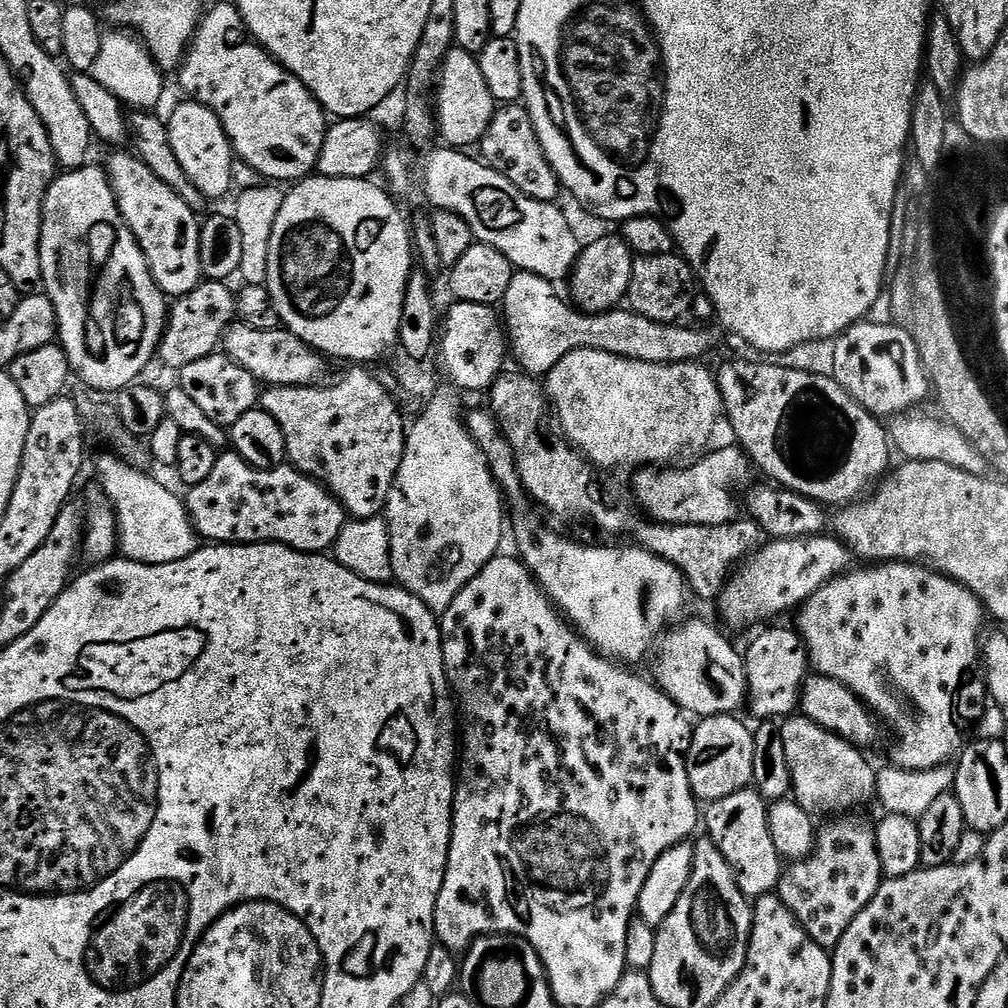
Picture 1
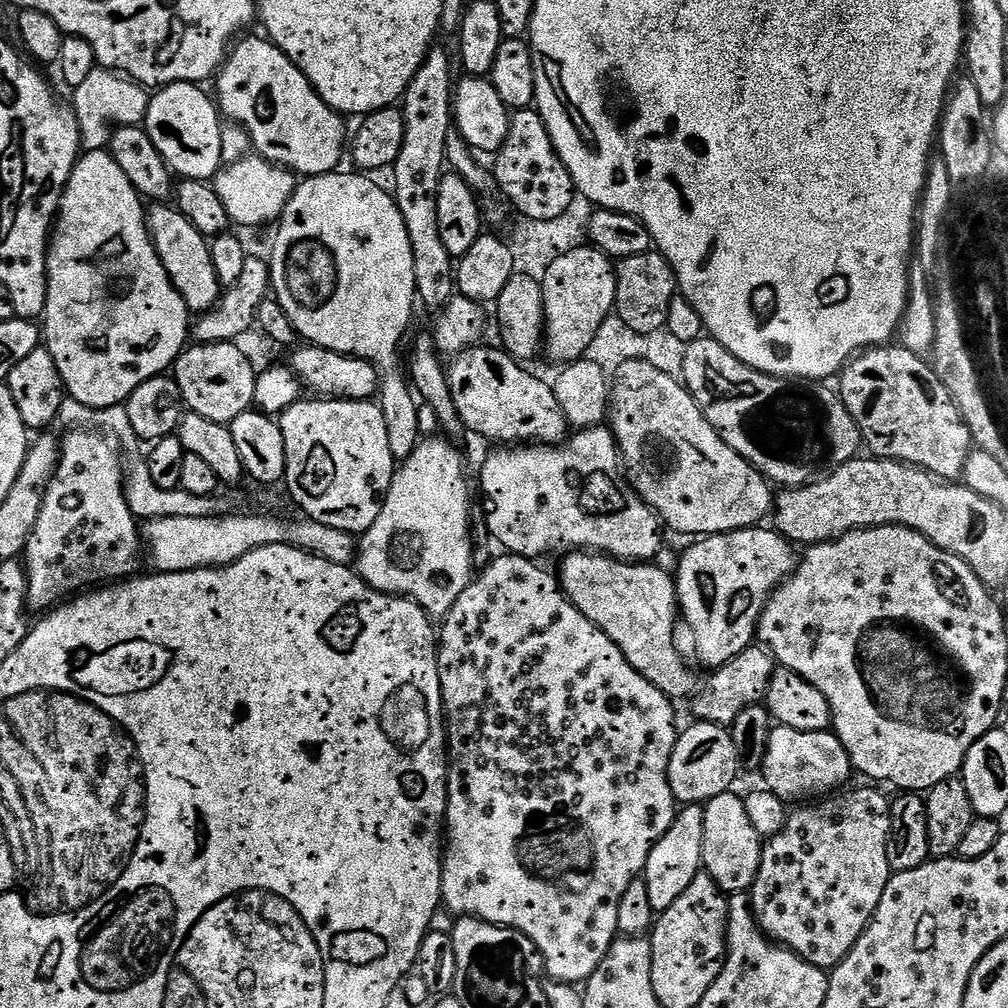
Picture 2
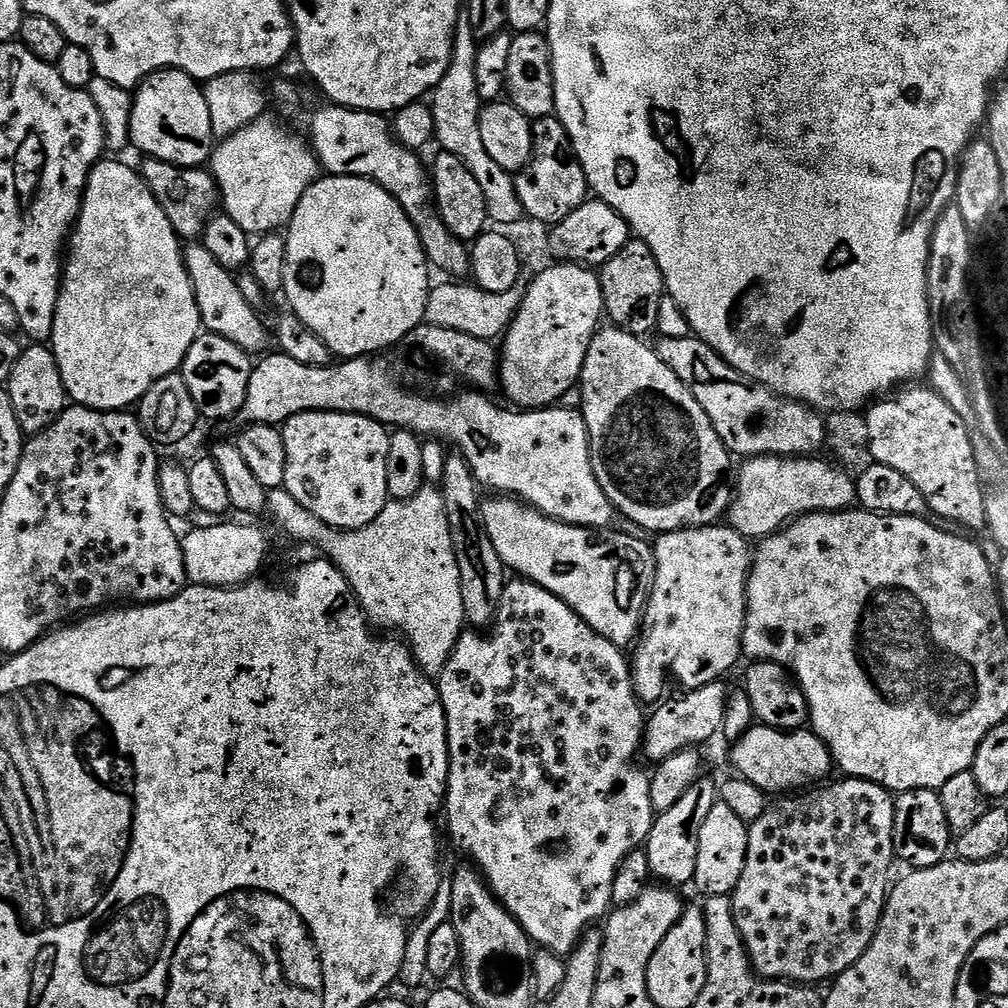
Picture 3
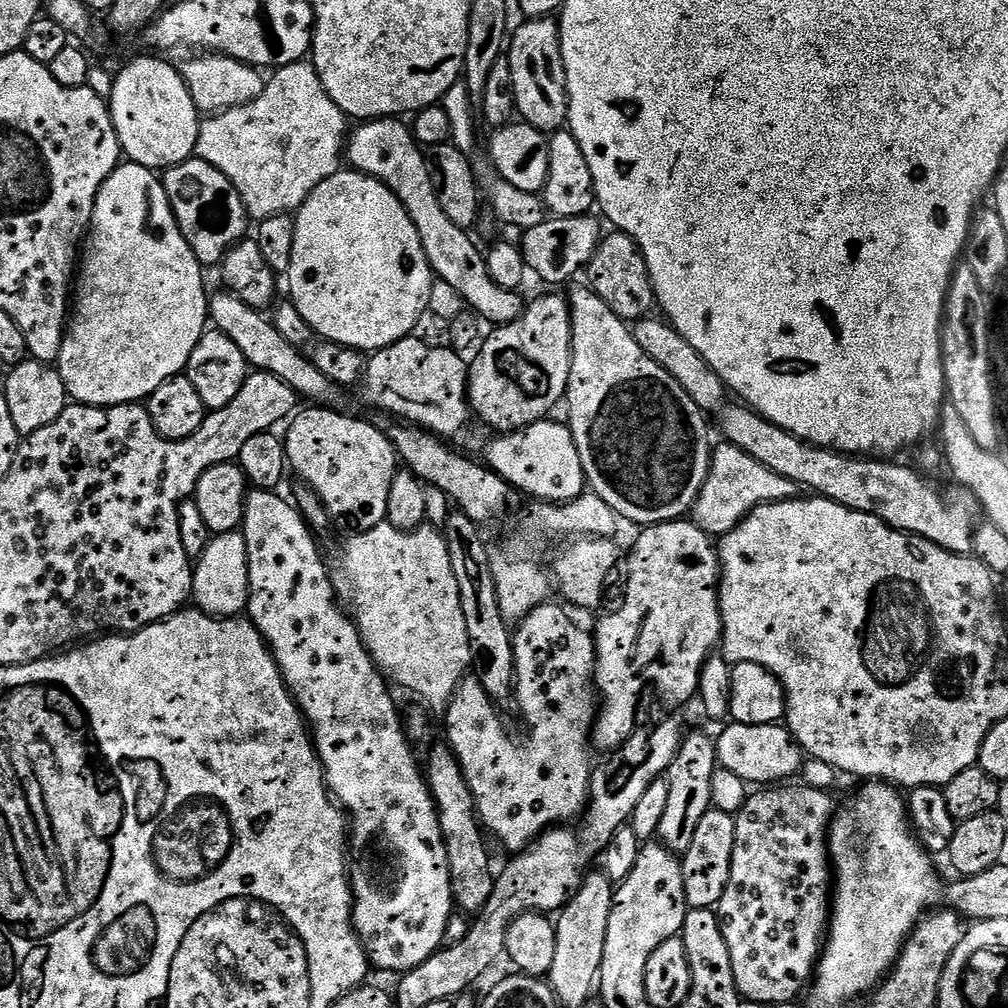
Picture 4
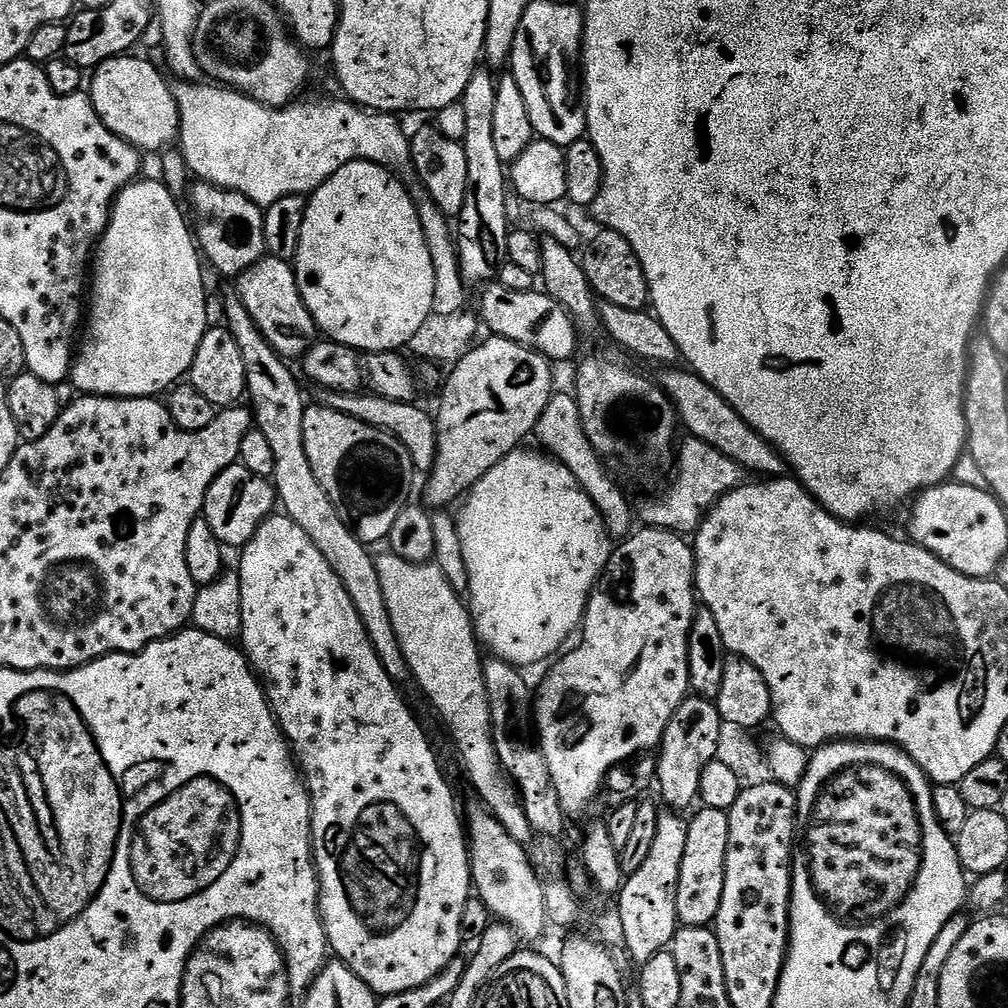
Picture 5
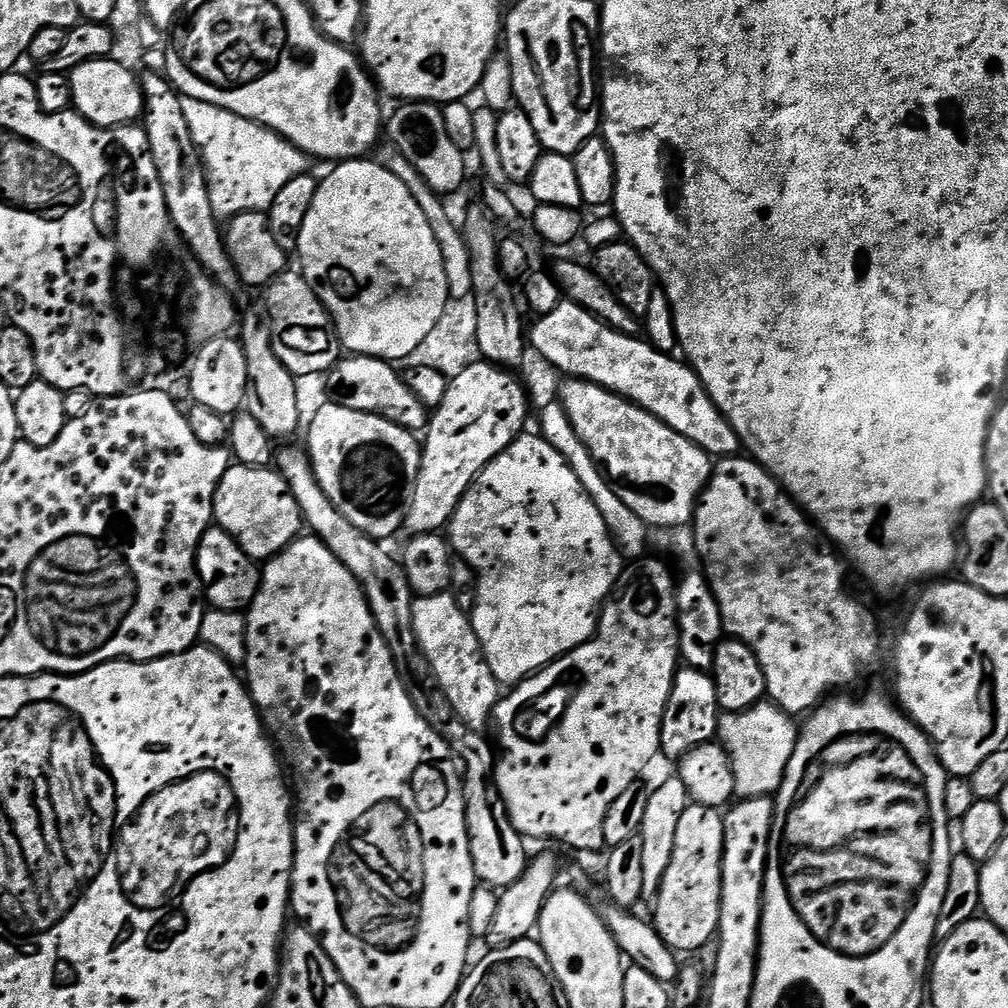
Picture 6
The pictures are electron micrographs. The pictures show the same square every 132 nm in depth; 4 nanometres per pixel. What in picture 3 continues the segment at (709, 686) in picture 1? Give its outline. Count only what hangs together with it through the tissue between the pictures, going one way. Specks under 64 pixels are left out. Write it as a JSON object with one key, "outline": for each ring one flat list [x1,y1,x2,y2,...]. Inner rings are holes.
{"outline":[[494,496,485,499,480,506,480,517,487,537,498,550,505,569,517,577,532,584,550,590,576,611,602,638,614,642,622,650,637,643,640,626,644,623,644,607,654,586,656,573,656,554,651,543,639,540,636,536,627,536,624,532,579,528,573,524,563,524,560,520,551,520,532,505,510,496],[620,571,628,572,628,580,620,580]]}

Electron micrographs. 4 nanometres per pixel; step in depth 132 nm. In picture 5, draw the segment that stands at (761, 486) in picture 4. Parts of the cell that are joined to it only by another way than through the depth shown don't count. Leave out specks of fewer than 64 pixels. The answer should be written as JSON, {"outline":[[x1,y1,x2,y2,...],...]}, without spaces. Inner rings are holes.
{"outline":[[695,438,685,439,685,444,681,443,678,448,678,455,674,460,674,475,671,477,670,483,657,495,655,498,657,500,652,500,648,505,645,506,644,509,641,510,640,514,638,512,638,516,644,519,643,523,650,528,664,528,668,532,679,532,681,534,692,534,695,533,696,529,700,526,700,521,704,519,705,516,708,515,708,512,714,505,717,504,728,492,733,492,736,488,740,487,742,483,742,470,733,462,730,458,726,458,726,454,722,454,718,450,714,450,710,447,706,442,702,442,701,440,697,440]]}

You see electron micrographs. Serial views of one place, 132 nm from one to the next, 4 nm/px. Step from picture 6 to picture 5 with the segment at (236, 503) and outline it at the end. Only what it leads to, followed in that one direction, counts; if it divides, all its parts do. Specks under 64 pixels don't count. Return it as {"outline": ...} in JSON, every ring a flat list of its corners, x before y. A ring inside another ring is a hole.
{"outline":[[237,462,222,470,218,478,214,478,204,499,202,519,219,538,221,545,240,550,250,542,250,538,254,538,260,523,273,515,277,504,278,497,271,479,250,474,250,470,246,470]]}

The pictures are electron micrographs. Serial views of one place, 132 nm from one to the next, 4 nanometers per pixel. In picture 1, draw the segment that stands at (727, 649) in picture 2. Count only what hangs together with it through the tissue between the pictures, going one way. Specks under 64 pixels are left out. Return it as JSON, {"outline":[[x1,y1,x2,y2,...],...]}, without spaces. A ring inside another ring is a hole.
{"outline":[[832,534,799,536,793,540,773,539,768,543,757,548,729,575,728,582,718,597,718,605,720,604,720,612,724,615,725,622,733,624,736,628,756,624,767,616,780,616,791,608,792,611,799,609,800,605,810,599,822,586,826,586,836,576,843,576,854,564,852,551]]}

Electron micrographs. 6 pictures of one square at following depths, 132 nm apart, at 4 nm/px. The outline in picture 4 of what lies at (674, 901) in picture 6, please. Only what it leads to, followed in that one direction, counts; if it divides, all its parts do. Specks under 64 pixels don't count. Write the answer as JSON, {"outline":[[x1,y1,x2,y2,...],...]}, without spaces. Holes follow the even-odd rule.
{"outline":[[712,808,702,814,702,822,698,822,698,830,694,830,694,839,690,842,690,850,682,853,684,865,684,899,689,909,715,909,726,890,726,882,730,882,730,862,734,854,735,815]]}

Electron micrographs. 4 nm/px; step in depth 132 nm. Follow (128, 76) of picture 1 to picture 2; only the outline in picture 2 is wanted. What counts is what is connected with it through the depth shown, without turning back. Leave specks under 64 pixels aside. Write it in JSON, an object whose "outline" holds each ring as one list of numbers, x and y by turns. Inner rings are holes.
{"outline":[[97,66,86,77,82,86,74,89,71,107,80,122,80,142,87,151,103,152,112,143,112,133,117,128,134,128,143,125,148,113,149,89,135,80,110,68]]}

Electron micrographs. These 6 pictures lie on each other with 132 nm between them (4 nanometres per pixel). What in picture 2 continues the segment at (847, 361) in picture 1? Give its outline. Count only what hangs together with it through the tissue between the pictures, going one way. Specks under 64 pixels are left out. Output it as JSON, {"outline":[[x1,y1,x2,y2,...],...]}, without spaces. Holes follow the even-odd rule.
{"outline":[[877,346,859,353,845,364,843,372,838,376,840,397,860,427,863,447,869,448,873,457,900,460,904,464,913,464,915,468,922,468,941,480,959,481,964,475,968,456,974,451,970,430,952,400,952,395,938,378,935,367,925,357,912,354,903,346,892,347]]}

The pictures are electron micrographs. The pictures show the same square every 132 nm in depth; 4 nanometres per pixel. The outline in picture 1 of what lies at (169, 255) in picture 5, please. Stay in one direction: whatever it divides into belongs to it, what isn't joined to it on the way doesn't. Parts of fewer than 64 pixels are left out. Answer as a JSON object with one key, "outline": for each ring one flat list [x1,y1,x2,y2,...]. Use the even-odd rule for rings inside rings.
{"outline":[[85,166,83,168,73,168,57,175,48,193,44,196,44,209,42,210,42,222,40,223,40,261,42,262,42,281,43,291,50,298,50,302,56,311,56,331,58,333,58,343,64,349,68,359,68,367,74,373,83,387,91,390,93,393,109,392,115,394,121,388,128,387,129,384,137,383,141,379,140,371,147,366,157,355,160,347,160,340,164,337,164,326,168,323,168,313,170,311,169,301,166,299,163,290,161,290,148,269,146,258,134,238,134,234,128,228,128,224,122,218,122,214,116,208,116,199,112,193,112,184,108,180,107,171,103,167,92,168]]}

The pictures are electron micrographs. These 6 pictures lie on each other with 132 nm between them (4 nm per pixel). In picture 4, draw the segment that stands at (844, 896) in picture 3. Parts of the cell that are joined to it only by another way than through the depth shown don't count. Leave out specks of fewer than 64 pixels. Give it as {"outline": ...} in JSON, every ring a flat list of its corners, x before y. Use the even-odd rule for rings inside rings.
{"outline":[[768,786,763,790,756,790,749,795,742,810,735,813,734,826,734,854,730,862,730,882,726,882,726,890,722,894,718,905,718,915,722,937,726,940,726,947,730,952,731,969,734,972,734,984,743,1000,748,1000,753,1006,760,1004,788,1004,800,991,809,987,820,963,822,949,826,943,826,933,830,927,830,849,828,847,828,833,834,819,832,800,823,788,788,788,792,786]]}

